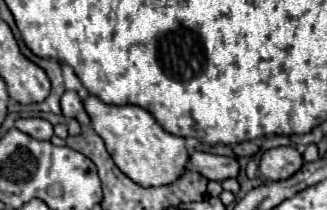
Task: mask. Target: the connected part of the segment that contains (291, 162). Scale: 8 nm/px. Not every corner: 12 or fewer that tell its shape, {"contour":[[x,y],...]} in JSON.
{"contour":[[295,147],[263,153],[259,171],[267,181],[283,181],[303,167]]}

